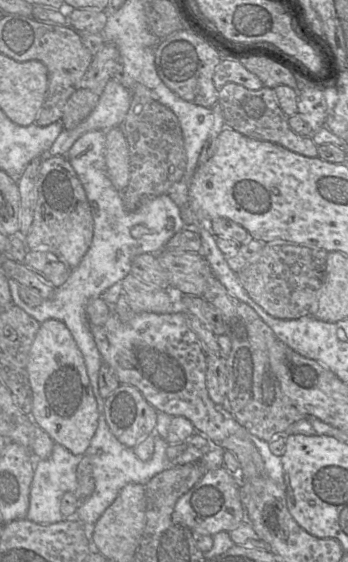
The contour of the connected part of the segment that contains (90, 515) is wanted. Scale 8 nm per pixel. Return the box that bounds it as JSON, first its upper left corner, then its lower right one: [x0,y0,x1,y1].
[74,414,175,524]

